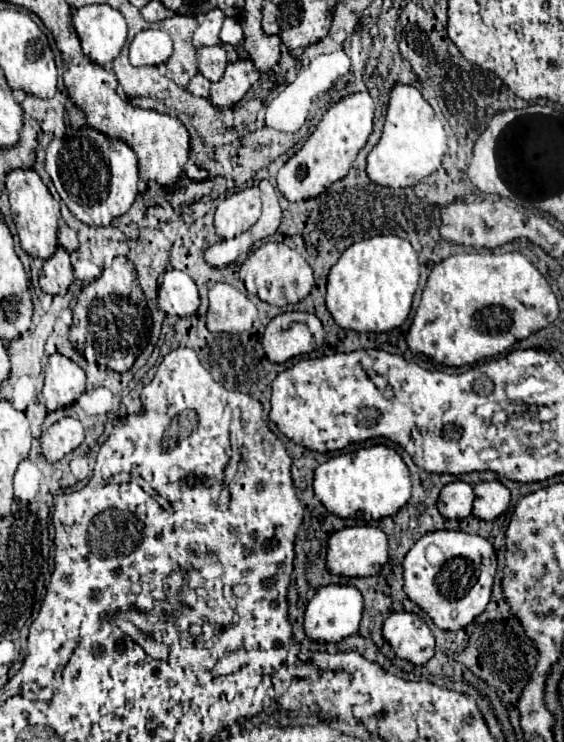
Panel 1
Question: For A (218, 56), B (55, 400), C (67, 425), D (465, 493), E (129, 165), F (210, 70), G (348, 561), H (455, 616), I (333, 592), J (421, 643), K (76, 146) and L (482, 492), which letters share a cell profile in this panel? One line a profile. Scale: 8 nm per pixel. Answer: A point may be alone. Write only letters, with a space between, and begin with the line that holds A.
A F
B
C
D
E K
G
H
I
J
L

